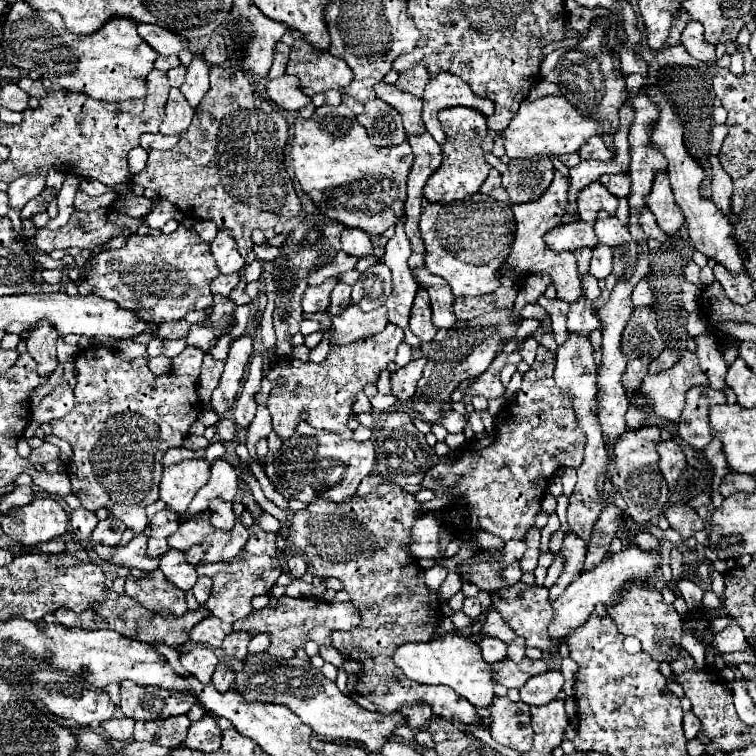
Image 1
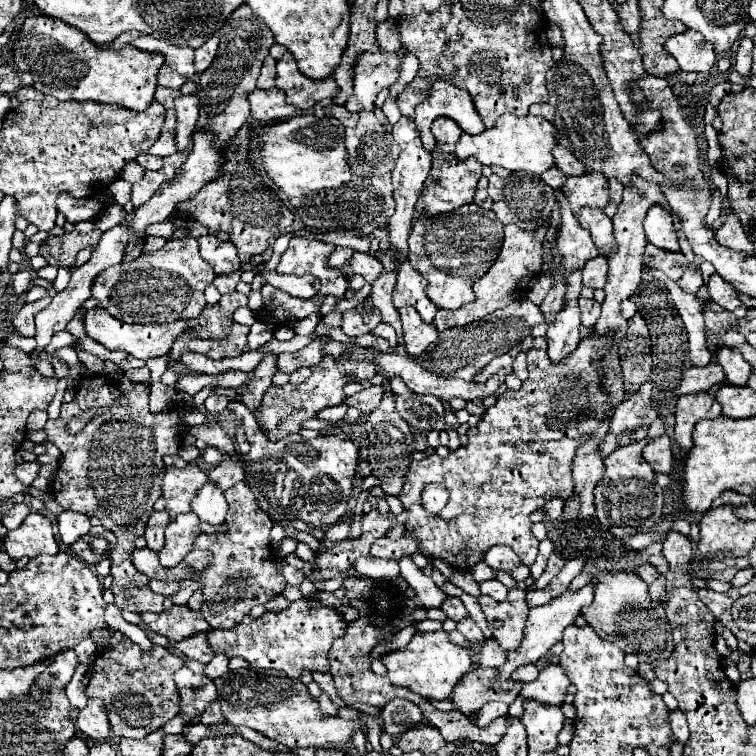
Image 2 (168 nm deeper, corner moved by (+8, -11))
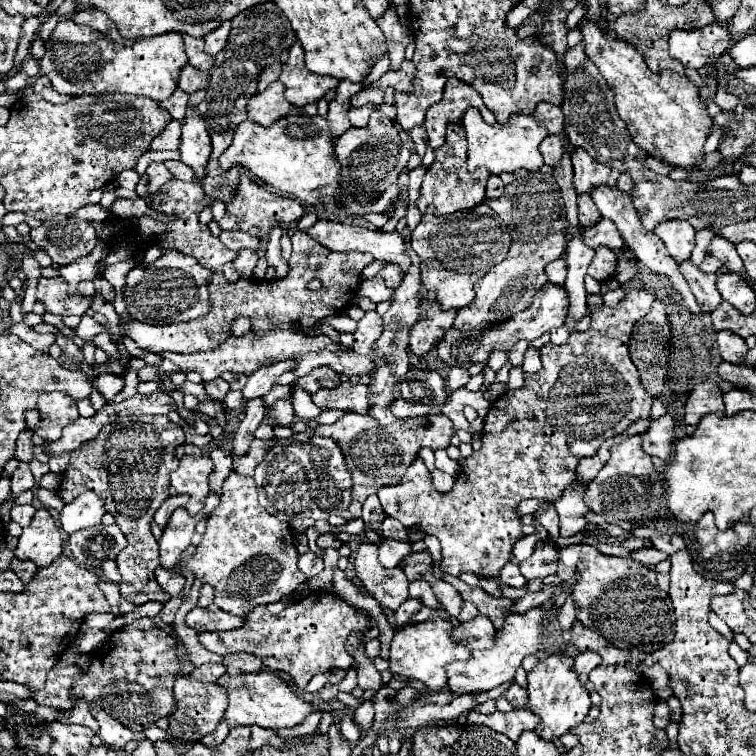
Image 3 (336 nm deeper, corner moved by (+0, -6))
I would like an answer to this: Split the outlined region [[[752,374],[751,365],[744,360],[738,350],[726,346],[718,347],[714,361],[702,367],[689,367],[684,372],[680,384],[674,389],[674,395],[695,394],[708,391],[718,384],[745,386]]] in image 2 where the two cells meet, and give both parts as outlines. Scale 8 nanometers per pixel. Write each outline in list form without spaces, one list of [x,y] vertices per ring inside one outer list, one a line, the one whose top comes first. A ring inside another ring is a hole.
[[[726,346],[718,347],[714,361],[722,366],[726,376],[726,384],[732,386],[745,386],[752,374],[751,365],[744,360],[738,350]]]
[[[717,361],[709,362],[702,367],[689,367],[684,372],[680,384],[674,389],[674,395],[681,397],[682,394],[695,394],[696,392],[708,391],[711,386],[726,384],[726,376],[722,366]]]

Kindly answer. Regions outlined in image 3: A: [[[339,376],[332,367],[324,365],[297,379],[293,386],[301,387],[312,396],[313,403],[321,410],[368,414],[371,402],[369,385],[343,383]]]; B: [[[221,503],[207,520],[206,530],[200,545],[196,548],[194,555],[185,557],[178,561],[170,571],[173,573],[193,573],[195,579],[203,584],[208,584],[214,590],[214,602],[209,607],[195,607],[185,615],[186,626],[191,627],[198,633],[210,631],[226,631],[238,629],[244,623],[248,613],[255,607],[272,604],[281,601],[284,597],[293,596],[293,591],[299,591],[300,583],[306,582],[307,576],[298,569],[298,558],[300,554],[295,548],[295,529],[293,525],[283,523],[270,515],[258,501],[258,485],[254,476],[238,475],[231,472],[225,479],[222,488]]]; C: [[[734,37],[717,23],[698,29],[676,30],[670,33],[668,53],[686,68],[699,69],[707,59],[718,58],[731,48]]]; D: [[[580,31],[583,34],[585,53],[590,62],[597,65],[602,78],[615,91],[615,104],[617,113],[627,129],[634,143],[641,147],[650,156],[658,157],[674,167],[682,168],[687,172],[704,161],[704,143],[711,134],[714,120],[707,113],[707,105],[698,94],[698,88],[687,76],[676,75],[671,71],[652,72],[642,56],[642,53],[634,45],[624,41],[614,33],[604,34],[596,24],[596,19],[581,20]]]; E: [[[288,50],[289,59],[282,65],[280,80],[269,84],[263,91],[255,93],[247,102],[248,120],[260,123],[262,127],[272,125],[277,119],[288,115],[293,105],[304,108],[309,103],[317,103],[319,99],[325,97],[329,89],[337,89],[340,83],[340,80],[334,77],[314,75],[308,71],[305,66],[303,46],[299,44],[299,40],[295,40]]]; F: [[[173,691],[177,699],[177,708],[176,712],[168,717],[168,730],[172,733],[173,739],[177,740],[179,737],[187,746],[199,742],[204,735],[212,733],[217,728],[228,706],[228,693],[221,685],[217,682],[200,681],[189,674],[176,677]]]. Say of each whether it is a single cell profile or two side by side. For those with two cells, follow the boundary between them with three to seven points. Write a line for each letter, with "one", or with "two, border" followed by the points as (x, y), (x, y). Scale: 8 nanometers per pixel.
A: two, border (341, 381), (332, 389), (319, 389), (311, 395)
B: two, border (214, 601), (220, 608), (230, 614), (245, 616)
C: one
D: one
E: two, border (280, 80), (284, 86), (284, 96), (292, 105)
F: one

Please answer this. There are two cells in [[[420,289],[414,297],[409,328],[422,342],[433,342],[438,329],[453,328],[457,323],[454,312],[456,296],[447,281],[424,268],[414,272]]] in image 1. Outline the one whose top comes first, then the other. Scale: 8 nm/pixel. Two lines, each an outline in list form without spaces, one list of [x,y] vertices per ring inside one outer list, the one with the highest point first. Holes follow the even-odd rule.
[[[426,268],[417,270],[413,274],[416,283],[428,293],[430,309],[432,310],[432,323],[435,328],[437,330],[453,328],[458,319],[454,312],[456,296],[451,291],[450,285],[442,277],[432,275]]]
[[[424,288],[417,290],[412,305],[409,328],[422,342],[433,342],[437,329],[432,323],[432,310],[428,293]]]

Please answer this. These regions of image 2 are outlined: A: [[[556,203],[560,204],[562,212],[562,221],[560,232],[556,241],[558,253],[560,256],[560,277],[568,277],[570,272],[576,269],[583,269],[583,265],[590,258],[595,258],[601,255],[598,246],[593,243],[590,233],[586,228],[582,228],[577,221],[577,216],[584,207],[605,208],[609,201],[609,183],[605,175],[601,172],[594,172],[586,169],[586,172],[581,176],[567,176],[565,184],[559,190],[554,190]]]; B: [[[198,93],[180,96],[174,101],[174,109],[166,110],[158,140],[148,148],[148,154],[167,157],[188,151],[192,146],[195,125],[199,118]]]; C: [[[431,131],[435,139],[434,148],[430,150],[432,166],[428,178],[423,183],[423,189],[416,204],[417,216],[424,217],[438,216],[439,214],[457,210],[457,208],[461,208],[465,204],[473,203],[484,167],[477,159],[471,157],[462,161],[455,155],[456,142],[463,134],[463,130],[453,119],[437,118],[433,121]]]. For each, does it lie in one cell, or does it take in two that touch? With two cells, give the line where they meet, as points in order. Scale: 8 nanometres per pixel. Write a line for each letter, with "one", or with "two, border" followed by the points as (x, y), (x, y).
A: two, border (560, 189), (572, 213), (576, 216)
B: two, border (174, 109), (174, 146), (177, 152)
C: one

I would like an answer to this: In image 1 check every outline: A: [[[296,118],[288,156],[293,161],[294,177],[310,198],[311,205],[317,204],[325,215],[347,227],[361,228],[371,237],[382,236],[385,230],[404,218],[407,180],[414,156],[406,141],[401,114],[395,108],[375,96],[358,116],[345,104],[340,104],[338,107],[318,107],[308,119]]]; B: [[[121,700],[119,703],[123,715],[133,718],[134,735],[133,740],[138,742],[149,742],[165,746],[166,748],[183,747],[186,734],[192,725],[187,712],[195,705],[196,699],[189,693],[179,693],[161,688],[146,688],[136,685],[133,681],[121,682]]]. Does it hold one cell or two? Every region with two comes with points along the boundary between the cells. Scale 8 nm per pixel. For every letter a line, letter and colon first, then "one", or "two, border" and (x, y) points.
A: two, border (356, 116), (356, 120), (364, 128), (370, 140), (377, 145), (385, 146), (405, 140)
B: two, border (186, 714), (161, 718), (136, 721)

